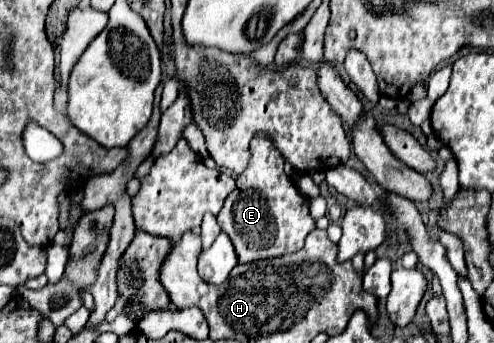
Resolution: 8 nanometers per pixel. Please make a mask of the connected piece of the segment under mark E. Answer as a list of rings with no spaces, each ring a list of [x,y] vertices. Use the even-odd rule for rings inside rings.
[[[257,135],[251,141],[249,167],[237,177],[235,191],[225,199],[225,205],[217,215],[221,229],[235,245],[239,263],[295,253],[303,247],[305,237],[315,229],[309,199],[301,195],[293,179],[287,177],[283,163],[283,155],[271,145],[271,141]]]

